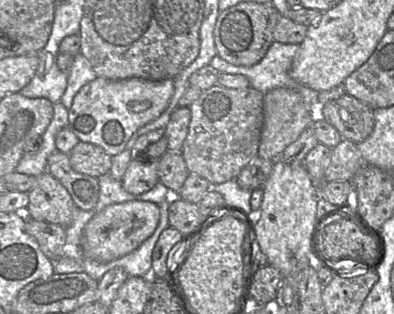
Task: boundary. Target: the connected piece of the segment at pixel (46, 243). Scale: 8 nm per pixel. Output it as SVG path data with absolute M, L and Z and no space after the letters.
M29 217L26 219L25 228L49 259L54 261L64 256L63 248L66 243L66 228Z

